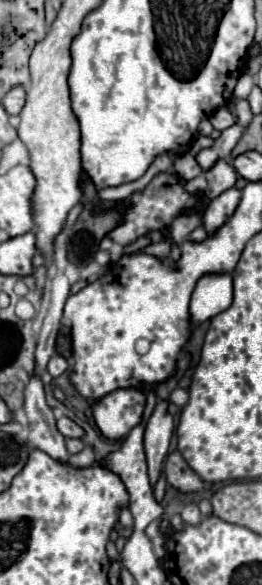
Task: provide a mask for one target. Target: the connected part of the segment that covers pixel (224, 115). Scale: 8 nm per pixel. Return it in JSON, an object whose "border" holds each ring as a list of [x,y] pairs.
{"border":[[[222,107],[222,109],[218,109],[218,111],[210,117],[210,123],[214,125],[214,129],[224,131],[226,127],[230,127],[230,125],[234,123],[234,115],[230,115],[230,111],[228,111],[226,107]]]}

